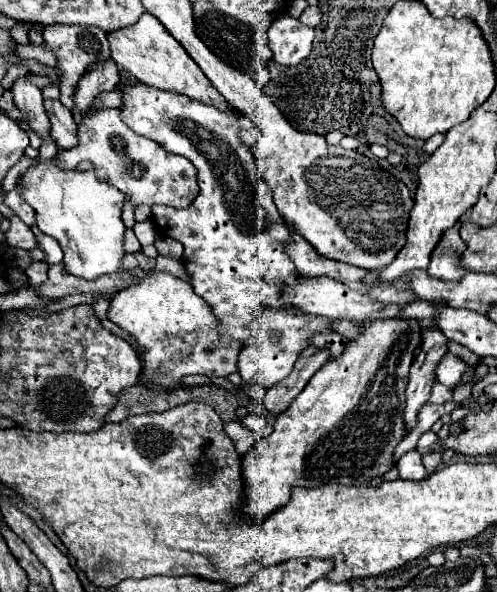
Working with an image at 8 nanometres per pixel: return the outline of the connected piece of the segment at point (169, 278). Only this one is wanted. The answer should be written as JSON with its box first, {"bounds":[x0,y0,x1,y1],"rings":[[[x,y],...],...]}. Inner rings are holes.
{"bounds":[108,272,242,390],"rings":[[[154,272],[138,284],[120,290],[110,300],[108,318],[132,334],[144,350],[144,384],[148,388],[170,390],[180,386],[182,376],[227,377],[238,370],[242,344],[232,342],[230,346],[222,346],[218,342],[218,320],[212,316],[210,306],[194,294],[186,280],[170,272]],[[208,342],[214,342],[214,346],[208,348]]]}

